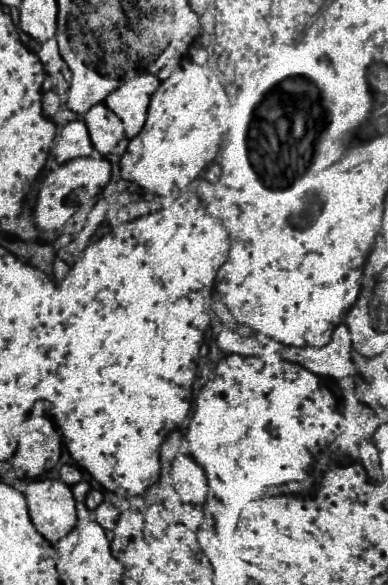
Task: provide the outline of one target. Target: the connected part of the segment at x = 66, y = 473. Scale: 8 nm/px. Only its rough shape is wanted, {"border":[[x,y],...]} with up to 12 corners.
{"border":[[62,466],[62,482],[74,486],[82,472],[74,466]]}

